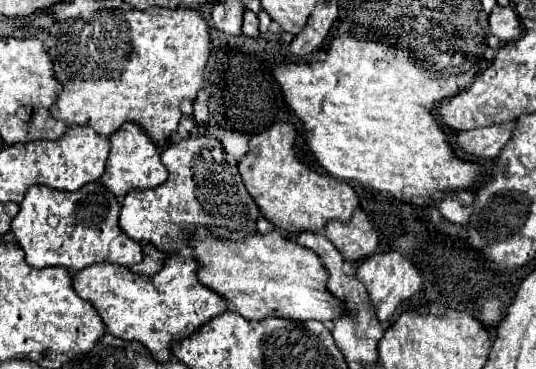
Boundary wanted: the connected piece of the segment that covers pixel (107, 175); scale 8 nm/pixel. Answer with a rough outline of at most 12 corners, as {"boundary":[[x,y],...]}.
{"boundary":[[124,123],[110,137],[100,183],[124,197],[168,171],[152,139]]}

